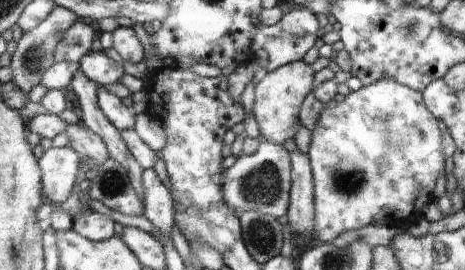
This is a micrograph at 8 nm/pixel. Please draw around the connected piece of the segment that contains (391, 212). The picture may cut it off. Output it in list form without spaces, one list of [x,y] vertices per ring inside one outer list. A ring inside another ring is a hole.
[[[383,78],[380,81],[363,86],[358,91],[349,93],[345,99],[339,103],[333,102],[325,105],[320,113],[317,127],[312,131],[311,145],[308,151],[310,166],[314,183],[314,235],[312,239],[316,242],[338,241],[341,234],[347,230],[358,230],[369,224],[379,224],[385,226],[395,226],[401,228],[409,227],[418,221],[425,219],[425,211],[433,207],[433,202],[437,201],[437,179],[445,179],[445,171],[449,171],[449,157],[443,155],[445,151],[445,131],[441,131],[441,120],[428,110],[423,93],[415,91],[413,88],[400,84],[391,78]]]

